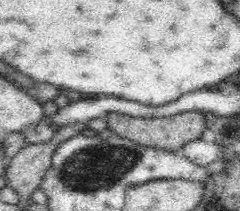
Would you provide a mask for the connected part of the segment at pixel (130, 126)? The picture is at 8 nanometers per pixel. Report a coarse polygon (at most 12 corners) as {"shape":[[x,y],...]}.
{"shape":[[201,112],[106,116],[107,128],[146,148],[175,151],[207,129]]}

